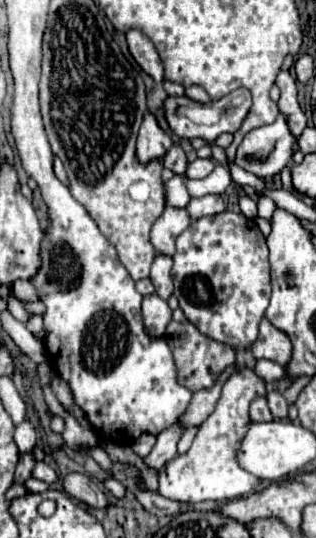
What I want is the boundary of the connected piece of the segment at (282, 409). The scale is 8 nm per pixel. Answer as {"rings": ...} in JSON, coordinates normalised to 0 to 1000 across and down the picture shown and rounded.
{"rings":[[[858,727],[851,734],[845,734],[845,749],[851,749],[851,760],[858,760],[858,768],[864,768],[864,775],[870,779],[908,779],[908,745],[896,742],[896,734],[889,730],[877,730],[877,727]]]}

